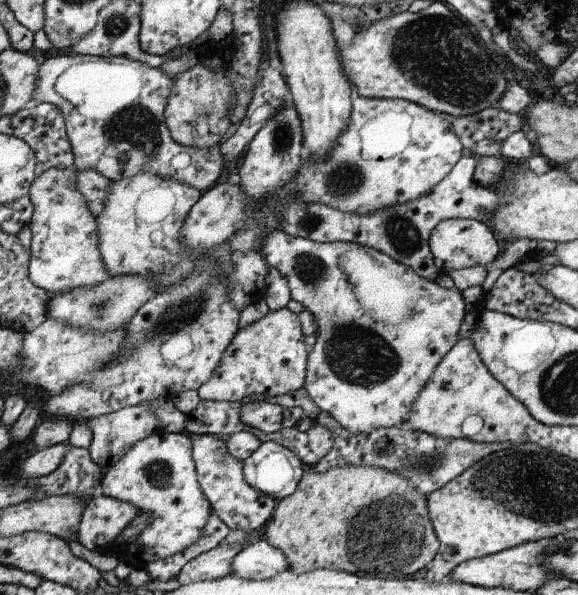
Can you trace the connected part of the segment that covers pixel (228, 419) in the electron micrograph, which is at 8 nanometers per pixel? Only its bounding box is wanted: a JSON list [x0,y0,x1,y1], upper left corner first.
[185,400,283,441]

